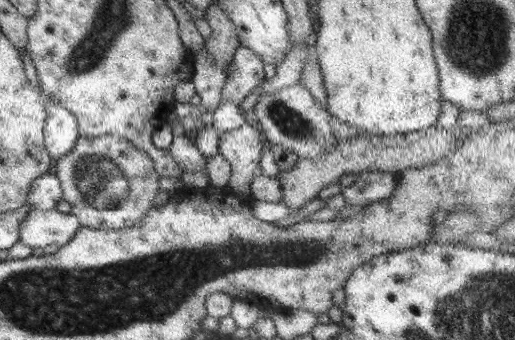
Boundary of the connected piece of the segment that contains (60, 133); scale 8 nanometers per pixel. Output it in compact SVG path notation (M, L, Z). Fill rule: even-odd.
M40 91L47 113L44 126L44 143L52 159L57 160L74 149L76 140L80 137L77 117L69 112L56 100L45 97Z

